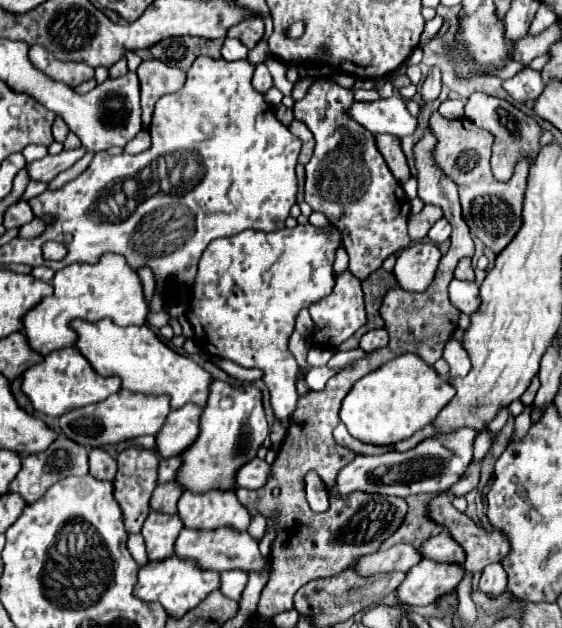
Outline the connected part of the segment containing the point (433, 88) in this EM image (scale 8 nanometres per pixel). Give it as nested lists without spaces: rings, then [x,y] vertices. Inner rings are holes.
[[[432,69],[432,73],[426,77],[422,85],[422,101],[432,103],[438,99],[438,95],[440,95],[440,71]]]

